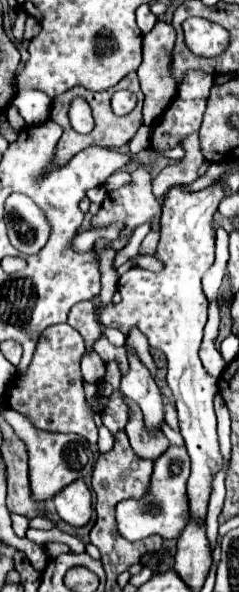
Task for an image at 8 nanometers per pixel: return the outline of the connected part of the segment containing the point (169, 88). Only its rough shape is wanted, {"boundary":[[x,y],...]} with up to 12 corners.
{"boundary":[[172,25],[144,35],[138,67],[144,125],[154,125],[178,93],[170,73]]}

